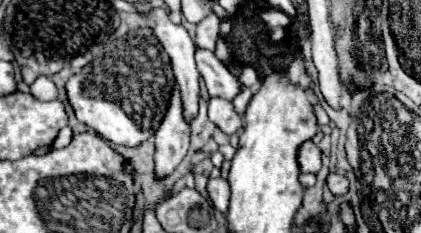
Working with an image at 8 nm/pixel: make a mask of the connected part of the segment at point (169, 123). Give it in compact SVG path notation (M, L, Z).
M178 86L172 90L168 110L154 138L156 138L156 154L154 154L156 174L168 176L182 162L190 146L190 124L184 118Z

